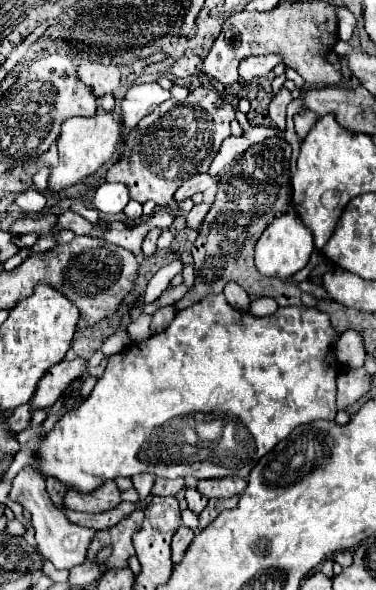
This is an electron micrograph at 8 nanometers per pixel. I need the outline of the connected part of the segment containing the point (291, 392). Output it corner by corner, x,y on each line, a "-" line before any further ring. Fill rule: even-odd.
211,295
193,307
187,307
177,313
177,317
169,323
169,327
157,335
151,335
147,341
133,343
121,353
115,353
109,357
107,369
103,377
97,381
91,395
73,411
67,411
59,423
55,423
55,429
39,439
37,453
35,453
35,465
31,465
35,471
39,471
43,477
55,477
65,487
71,487
79,493
91,493
103,481
117,479
117,477
133,477
137,473
151,473
155,477
165,479
179,479
179,477
193,477
193,479
209,479
209,477
249,477
249,471
255,467
255,463
269,453
281,439
285,439
297,425
311,423
317,419
333,419
337,413
335,405
335,377
337,377
337,359
331,351
331,339
335,337
335,331
329,323
329,317
311,307
279,307
269,317
253,317
247,311
233,309
223,295
-
227,417
227,433
217,435
215,439
205,439
197,433
199,423
213,423
221,421
225,423

